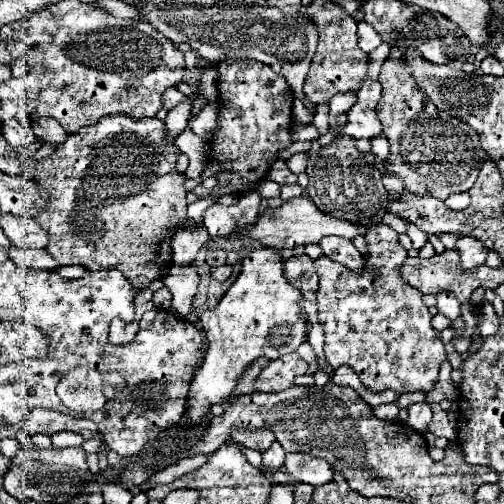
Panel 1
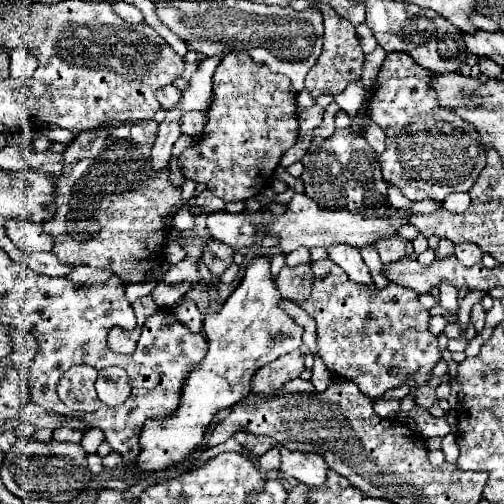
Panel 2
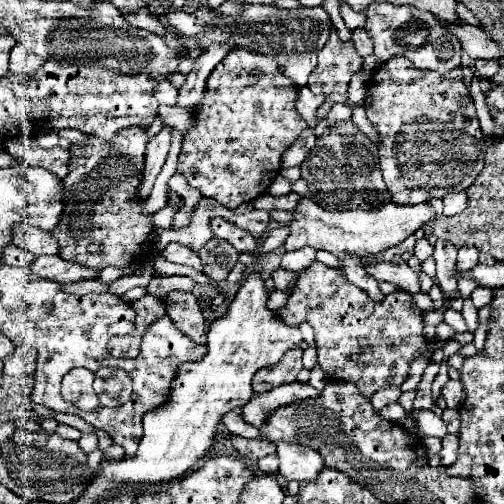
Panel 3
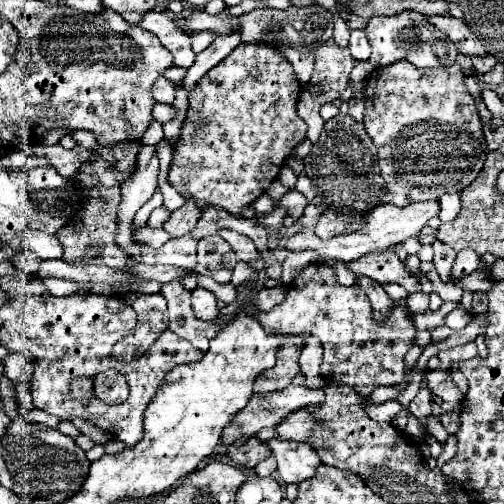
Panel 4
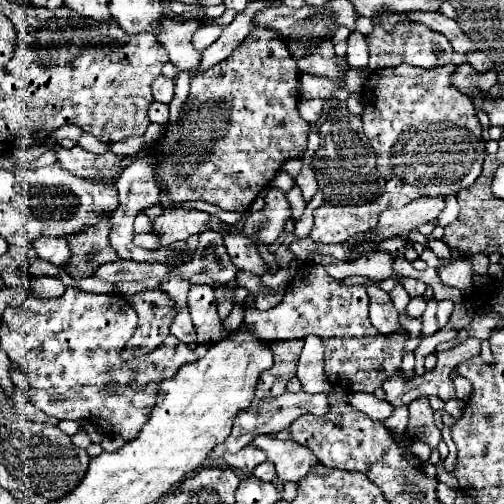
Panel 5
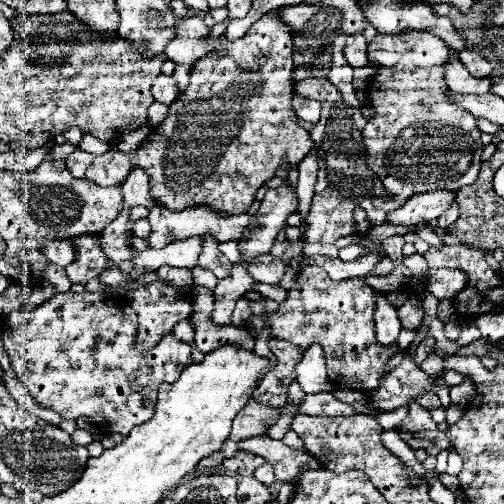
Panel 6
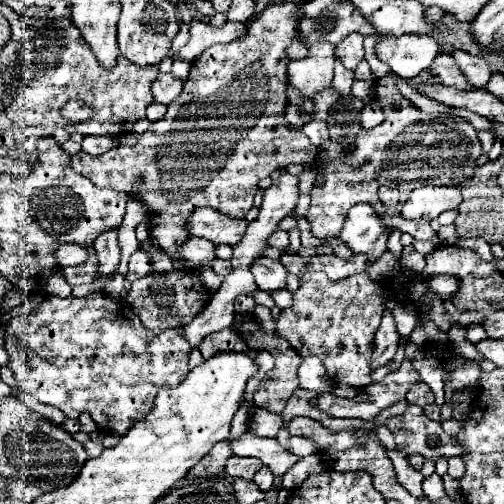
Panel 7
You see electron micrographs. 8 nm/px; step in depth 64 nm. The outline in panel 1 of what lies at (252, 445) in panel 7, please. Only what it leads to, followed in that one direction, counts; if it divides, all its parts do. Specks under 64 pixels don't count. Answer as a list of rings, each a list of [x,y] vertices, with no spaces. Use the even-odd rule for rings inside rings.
[[[286,454],[286,472],[296,480],[310,486],[322,486],[332,480],[332,468],[326,460],[310,454]]]

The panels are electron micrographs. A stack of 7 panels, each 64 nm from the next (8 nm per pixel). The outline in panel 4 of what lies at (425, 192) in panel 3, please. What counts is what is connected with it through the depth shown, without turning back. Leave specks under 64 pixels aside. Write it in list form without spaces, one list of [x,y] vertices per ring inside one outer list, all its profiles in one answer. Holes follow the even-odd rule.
[[[400,60],[390,66],[376,68],[366,82],[364,102],[364,128],[378,148],[378,166],[388,190],[386,196],[380,198],[380,204],[402,206],[420,200],[440,198],[446,192],[462,192],[480,174],[488,146],[474,100],[466,90],[462,68],[458,64],[420,70],[408,64],[408,60]]]

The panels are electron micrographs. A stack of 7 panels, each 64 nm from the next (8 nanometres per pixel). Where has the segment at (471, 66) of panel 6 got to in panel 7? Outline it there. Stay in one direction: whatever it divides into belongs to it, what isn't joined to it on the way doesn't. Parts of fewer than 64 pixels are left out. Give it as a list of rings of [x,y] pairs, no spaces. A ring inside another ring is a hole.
[[[454,50],[452,54],[456,66],[460,68],[460,72],[468,78],[472,88],[484,88],[490,80],[490,66],[482,56],[470,56],[462,50]]]

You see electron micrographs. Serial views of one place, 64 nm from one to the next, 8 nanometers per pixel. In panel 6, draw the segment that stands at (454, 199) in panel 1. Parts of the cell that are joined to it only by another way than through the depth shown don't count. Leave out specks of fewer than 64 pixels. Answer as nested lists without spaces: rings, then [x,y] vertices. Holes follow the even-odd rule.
[[[452,204],[452,206],[438,218],[438,226],[440,226],[440,228],[448,228],[456,218],[458,218],[458,204]]]

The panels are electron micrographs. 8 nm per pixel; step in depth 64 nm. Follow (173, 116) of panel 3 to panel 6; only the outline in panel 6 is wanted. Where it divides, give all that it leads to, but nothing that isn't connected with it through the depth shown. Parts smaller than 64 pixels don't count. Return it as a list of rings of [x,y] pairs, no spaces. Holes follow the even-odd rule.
[[[154,102],[154,104],[148,108],[148,122],[150,122],[150,126],[156,126],[158,122],[162,122],[162,120],[166,118],[166,112],[168,112],[168,106],[166,106],[166,104]]]

